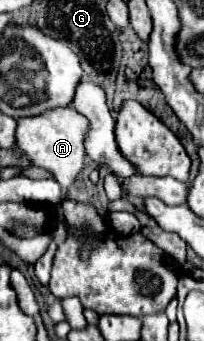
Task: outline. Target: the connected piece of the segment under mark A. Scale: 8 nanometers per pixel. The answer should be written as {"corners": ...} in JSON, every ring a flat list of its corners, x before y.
{"corners":[[54,108,34,118,20,118,16,128,16,140,22,152,28,154,28,158,34,162,34,166,44,168,54,174,54,178,60,182,60,186,66,190,74,184,76,176,80,174,86,158,84,140,88,134,88,122,86,118,74,110,74,108]]}

